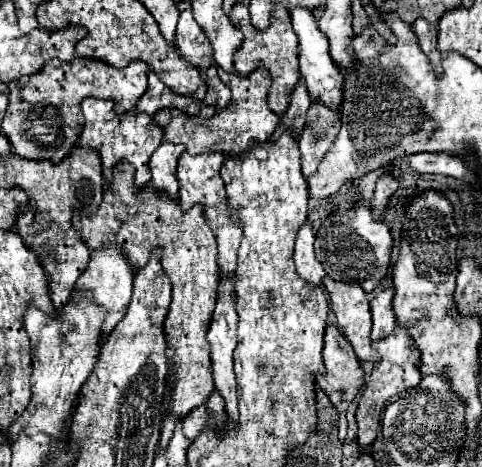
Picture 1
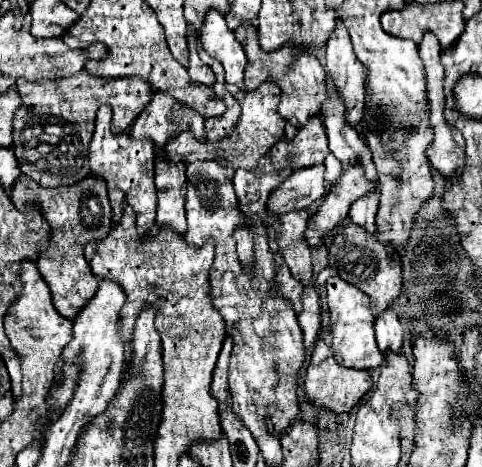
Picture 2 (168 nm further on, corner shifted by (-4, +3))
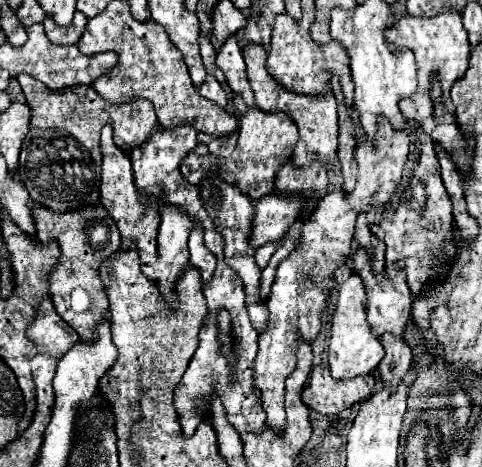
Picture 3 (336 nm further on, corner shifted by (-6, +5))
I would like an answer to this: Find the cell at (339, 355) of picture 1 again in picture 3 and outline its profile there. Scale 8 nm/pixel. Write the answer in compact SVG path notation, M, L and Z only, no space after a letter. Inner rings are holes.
M316 365L302 391L302 401L324 415L336 415L354 403L372 395L374 377L360 375L352 379L334 379L328 365Z

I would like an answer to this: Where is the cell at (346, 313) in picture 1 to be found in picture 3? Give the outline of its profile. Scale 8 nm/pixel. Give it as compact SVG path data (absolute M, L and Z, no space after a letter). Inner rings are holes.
M350 275L346 283L340 285L338 303L332 317L330 329L330 349L328 349L328 365L330 373L336 379L350 379L358 375L372 373L384 357L384 347L378 337L372 335L370 323L366 321L366 291L362 279L358 275Z

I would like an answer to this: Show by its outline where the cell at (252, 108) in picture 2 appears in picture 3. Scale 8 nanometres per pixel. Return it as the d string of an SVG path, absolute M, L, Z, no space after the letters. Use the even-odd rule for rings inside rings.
M234 95L234 105L242 113L240 129L238 129L240 137L238 137L238 145L236 145L234 153L228 159L204 161L202 155L192 151L182 159L180 173L190 183L198 185L204 171L212 171L212 173L224 177L224 181L232 181L232 185L240 185L240 189L244 189L244 193L248 193L252 197L252 201L258 201L260 197L272 193L276 169L280 165L284 165L284 161L290 159L294 145L298 141L298 129L296 129L296 123L292 123L292 119L284 111L262 111L258 107L246 107L240 95Z

